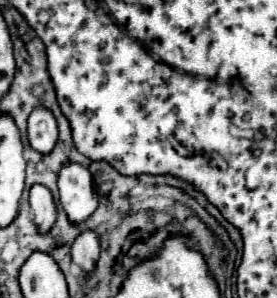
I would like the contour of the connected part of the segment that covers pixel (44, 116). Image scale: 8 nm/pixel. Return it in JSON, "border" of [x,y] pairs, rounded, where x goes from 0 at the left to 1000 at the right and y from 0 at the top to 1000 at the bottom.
{"border":[[[123,369],[101,396],[101,477],[108,497],[144,517],[181,517],[209,470],[209,423],[202,396],[181,383],[181,369]]]}

